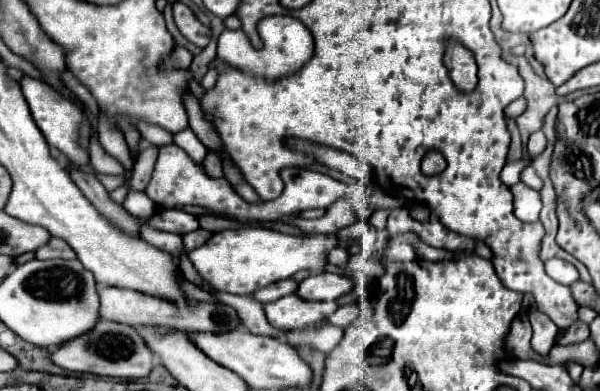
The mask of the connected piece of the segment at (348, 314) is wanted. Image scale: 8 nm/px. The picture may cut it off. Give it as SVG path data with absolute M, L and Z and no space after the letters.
M343 305L343 307L339 307L339 309L333 313L333 317L329 317L329 323L345 329L345 327L357 317L357 313L359 313L357 305Z

